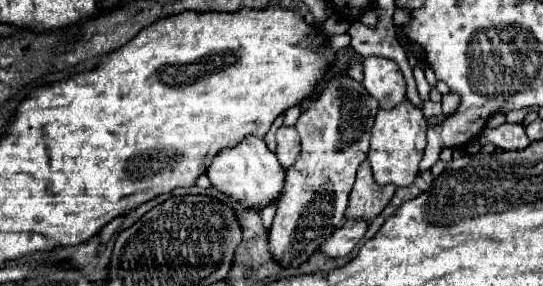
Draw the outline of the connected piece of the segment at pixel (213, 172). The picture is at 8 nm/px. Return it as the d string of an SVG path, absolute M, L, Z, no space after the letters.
M246 136L238 146L220 150L206 170L212 186L224 194L230 194L244 202L244 206L264 208L270 200L276 200L282 192L284 170L274 152L268 150L266 142L256 136Z

